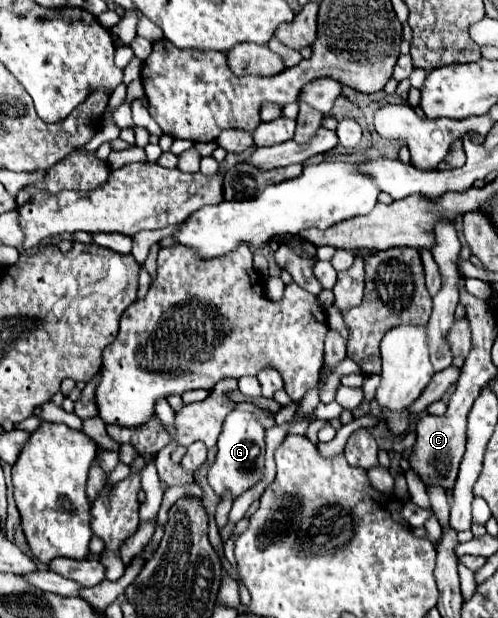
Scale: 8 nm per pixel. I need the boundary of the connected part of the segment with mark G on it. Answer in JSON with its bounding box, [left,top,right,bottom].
[208,410,266,500]

